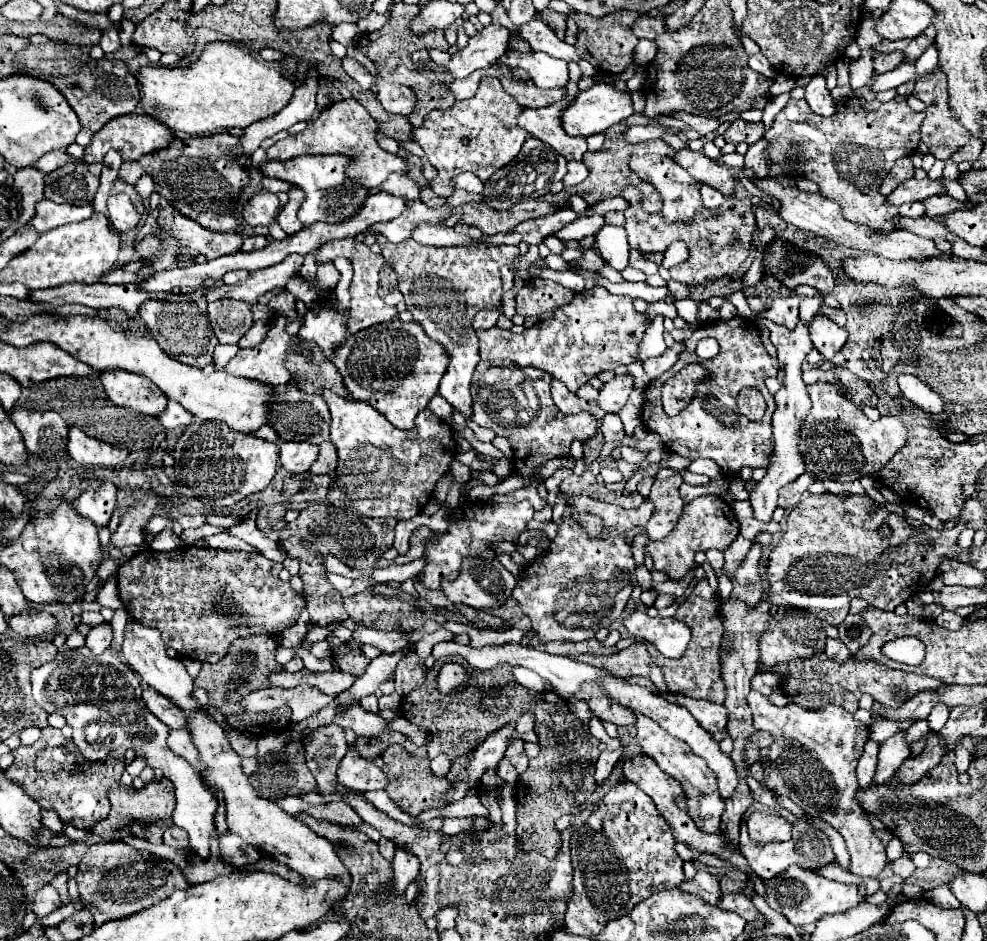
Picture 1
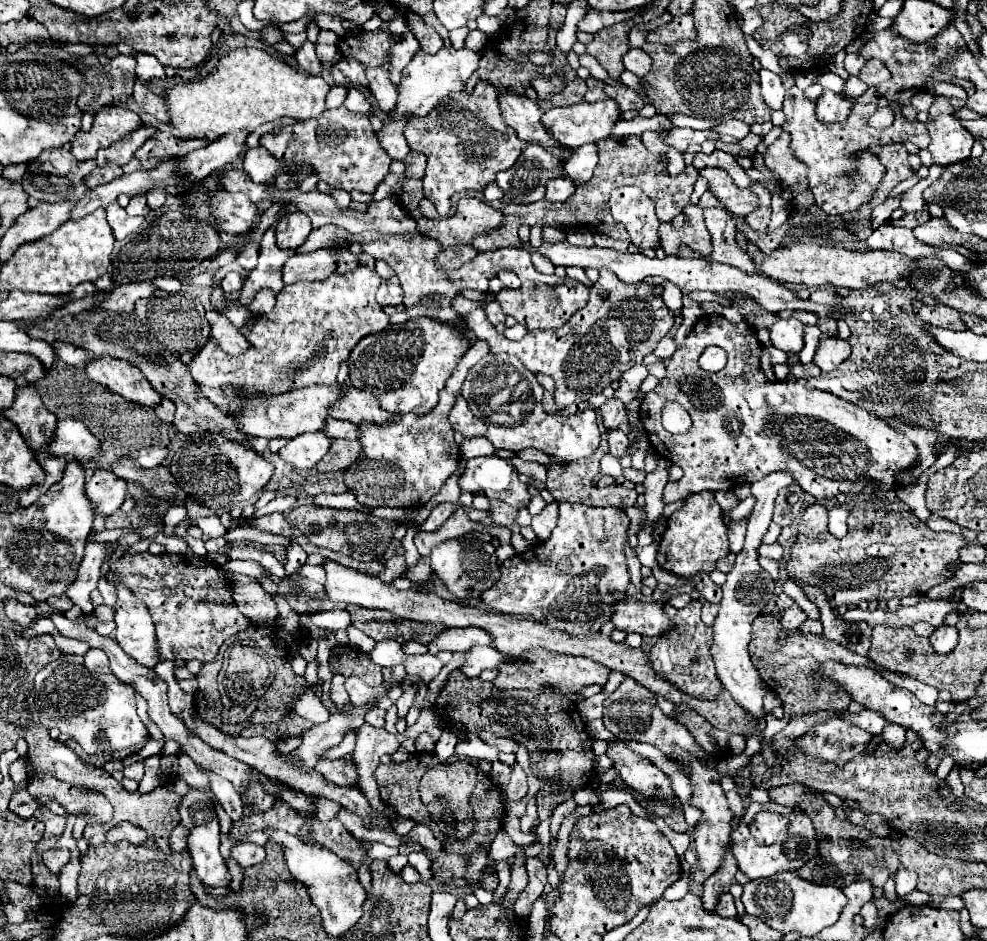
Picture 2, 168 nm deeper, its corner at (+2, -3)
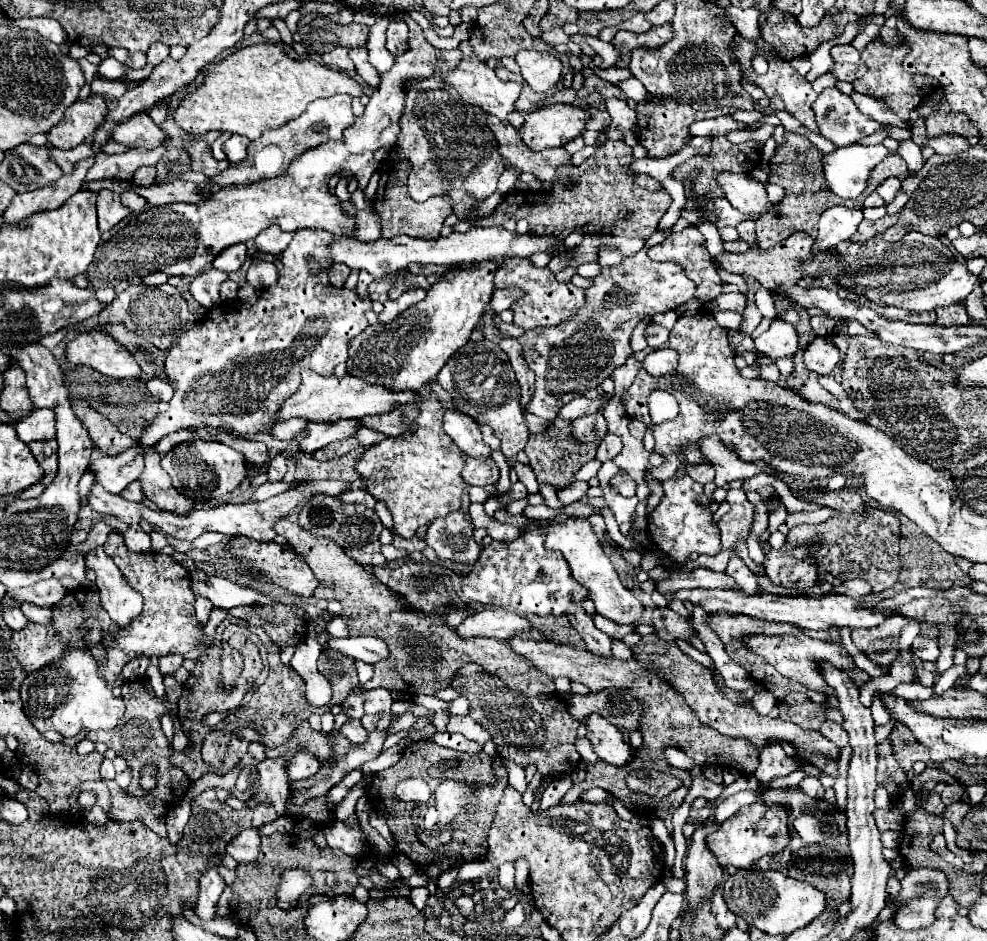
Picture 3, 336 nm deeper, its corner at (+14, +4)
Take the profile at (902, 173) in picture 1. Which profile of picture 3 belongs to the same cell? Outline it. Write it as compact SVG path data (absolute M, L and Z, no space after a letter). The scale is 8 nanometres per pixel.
M784 132L784 142L780 146L776 146L776 152L770 160L770 182L776 182L778 186L782 186L786 190L782 202L778 202L776 206L770 208L770 212L766 212L766 216L760 216L760 220L756 220L756 236L758 236L758 246L768 248L778 244L780 240L784 240L786 236L802 230L808 236L818 236L818 216L830 208L830 206L850 206L850 208L862 208L864 198L874 192L886 178L890 176L900 176L906 172L906 162L898 156L898 154L888 154L876 168L872 168L870 176L868 176L868 186L861 196L850 200L850 198L840 198L834 192L830 192L826 178L824 178L824 158L826 154L814 146L804 134L794 134L794 132Z

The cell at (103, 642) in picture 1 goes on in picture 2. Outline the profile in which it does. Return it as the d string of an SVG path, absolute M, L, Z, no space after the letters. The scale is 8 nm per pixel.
M90 649L90 651L84 655L84 659L86 659L84 665L86 665L90 671L94 671L94 673L112 673L110 663L108 663L108 657L106 657L106 653L104 653L102 649Z

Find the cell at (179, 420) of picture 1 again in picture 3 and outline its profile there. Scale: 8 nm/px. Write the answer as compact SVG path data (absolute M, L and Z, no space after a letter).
M150 378L146 382L146 388L150 392L150 396L158 402L170 402L170 396L172 396L172 386L164 380L158 380L158 378Z

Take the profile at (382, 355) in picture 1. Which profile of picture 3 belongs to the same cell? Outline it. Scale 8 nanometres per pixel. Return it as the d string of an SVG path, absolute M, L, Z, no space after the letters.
M490 260L490 262L480 262L474 268L448 274L444 280L432 284L432 288L428 290L428 296L422 302L418 302L416 306L410 306L400 316L396 316L392 322L368 326L364 332L360 332L356 338L350 340L348 360L346 360L348 374L358 376L370 384L382 384L390 392L404 392L404 390L418 392L426 382L436 378L436 374L442 370L446 360L450 360L450 356L456 350L468 344L468 338L474 326L478 324L480 316L486 312L490 296L494 292L492 278L494 278L496 268L498 264Z

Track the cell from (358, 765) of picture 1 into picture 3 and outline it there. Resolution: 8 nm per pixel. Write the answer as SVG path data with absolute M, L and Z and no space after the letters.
M302 752L302 754L298 754L298 756L294 756L294 758L290 760L290 768L288 768L288 772L290 772L290 782L302 780L302 778L310 778L310 776L316 774L318 770L320 770L318 758L316 758L314 754L310 754L310 752Z

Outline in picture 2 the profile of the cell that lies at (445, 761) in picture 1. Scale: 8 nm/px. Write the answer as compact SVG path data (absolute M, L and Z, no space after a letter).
M444 731L442 739L436 743L436 755L440 757L440 761L448 761L454 755L454 747L458 743L458 735L452 731Z

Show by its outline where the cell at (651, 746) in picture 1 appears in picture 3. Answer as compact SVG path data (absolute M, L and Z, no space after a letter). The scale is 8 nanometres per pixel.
M716 822L700 826L698 830L694 830L688 842L688 852L684 858L684 882L690 906L696 906L702 898L712 896L724 878L724 870L706 844L706 836L710 832L716 832L716 828L720 828L720 824Z

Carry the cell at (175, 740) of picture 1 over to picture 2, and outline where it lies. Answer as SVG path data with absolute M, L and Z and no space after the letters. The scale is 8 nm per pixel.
M204 771L204 773L208 775L210 785L212 785L210 789L212 789L212 793L218 797L218 801L220 801L220 805L224 807L224 811L228 813L228 817L230 817L232 821L242 819L242 817L244 817L244 811L242 811L242 801L240 801L240 795L236 793L234 785L232 785L230 781L222 779L220 775L212 773L212 771Z

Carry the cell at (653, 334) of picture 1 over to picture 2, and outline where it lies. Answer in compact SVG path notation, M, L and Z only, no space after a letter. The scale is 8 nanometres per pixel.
M664 337L664 339L658 343L658 347L654 349L654 355L666 359L666 357L670 357L674 351L676 351L676 343L674 343L674 339L672 339L672 337Z

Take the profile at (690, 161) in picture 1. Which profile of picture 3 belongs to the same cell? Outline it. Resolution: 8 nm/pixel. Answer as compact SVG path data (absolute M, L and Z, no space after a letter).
M718 172L716 182L724 190L728 202L746 216L764 214L772 208L772 204L766 198L764 186L746 174Z

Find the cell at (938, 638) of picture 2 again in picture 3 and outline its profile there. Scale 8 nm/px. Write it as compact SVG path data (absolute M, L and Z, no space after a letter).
M922 634L916 636L916 640L914 640L914 644L912 644L912 650L914 650L914 654L916 654L918 658L922 658L924 662L934 662L934 660L938 658L938 654L940 654L940 650L938 650L938 640L936 640L936 638L922 636Z

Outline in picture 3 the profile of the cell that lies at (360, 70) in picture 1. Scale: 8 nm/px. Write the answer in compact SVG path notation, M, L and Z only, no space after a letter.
M334 48L332 52L326 52L322 58L324 58L324 64L330 66L330 68L336 68L336 70L342 70L342 72L354 70L354 64L350 64L346 48Z

